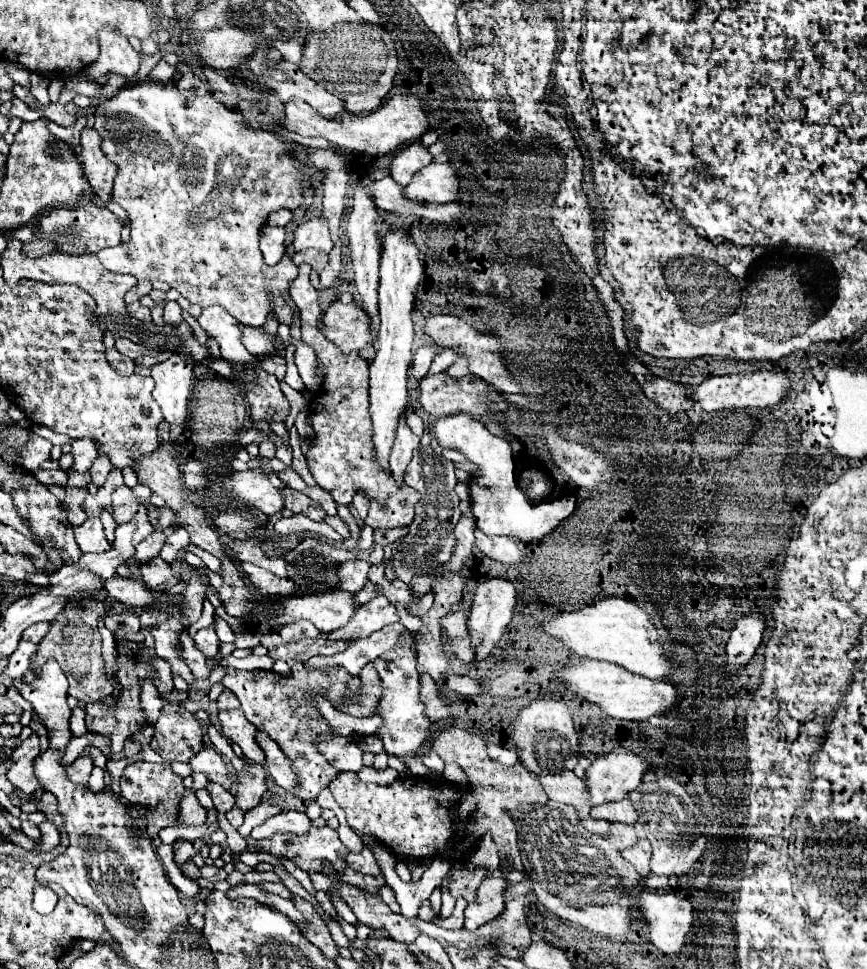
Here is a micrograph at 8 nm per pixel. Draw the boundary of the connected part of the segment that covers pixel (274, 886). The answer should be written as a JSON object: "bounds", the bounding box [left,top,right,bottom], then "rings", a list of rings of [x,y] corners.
{"bounds":[259,882,292,899],"rings":[[[263,882],[260,883],[259,886],[267,892],[277,894],[285,899],[290,899],[292,893],[289,889],[287,889],[282,883],[271,883],[271,882]]]}

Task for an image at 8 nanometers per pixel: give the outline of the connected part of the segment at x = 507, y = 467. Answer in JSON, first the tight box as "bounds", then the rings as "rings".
{"bounds":[431,414,577,542],"rings":[[[467,414],[439,418],[431,434],[439,440],[443,448],[459,450],[467,456],[467,460],[481,466],[481,474],[471,478],[469,494],[471,510],[477,518],[477,528],[487,536],[513,536],[521,542],[541,540],[575,510],[577,496],[573,492],[563,492],[557,498],[547,498],[539,502],[531,500],[517,484],[517,468],[511,444],[505,438],[489,434],[489,430],[477,418]]]}

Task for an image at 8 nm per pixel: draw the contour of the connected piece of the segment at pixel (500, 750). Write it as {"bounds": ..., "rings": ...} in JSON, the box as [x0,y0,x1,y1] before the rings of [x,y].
{"bounds":[487,744,519,766],"rings":[[[487,744],[489,748],[489,756],[499,760],[503,766],[513,766],[519,762],[519,754],[515,750],[507,750],[503,746],[495,746],[495,744]]]}

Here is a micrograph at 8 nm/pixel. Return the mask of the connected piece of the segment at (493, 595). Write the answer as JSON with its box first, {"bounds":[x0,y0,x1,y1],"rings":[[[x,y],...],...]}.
{"bounds":[467,578,517,660],"rings":[[[487,578],[477,586],[471,614],[469,614],[469,622],[467,622],[469,630],[471,630],[473,644],[477,646],[477,658],[475,660],[483,660],[497,646],[499,638],[503,636],[507,624],[513,618],[515,604],[517,604],[517,590],[515,590],[515,584],[507,578]]]}

